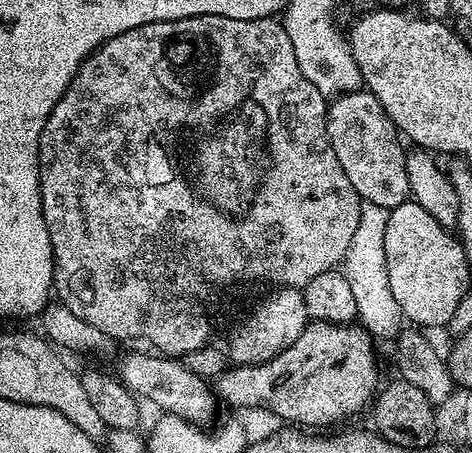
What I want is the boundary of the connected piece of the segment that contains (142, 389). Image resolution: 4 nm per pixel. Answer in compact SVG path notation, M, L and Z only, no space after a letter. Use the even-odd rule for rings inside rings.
M127 353L120 359L117 377L123 385L131 390L136 398L144 402L152 401L159 411L175 413L194 423L205 423L203 421L209 420L215 413L217 398L208 382L187 369L180 360L151 353Z

